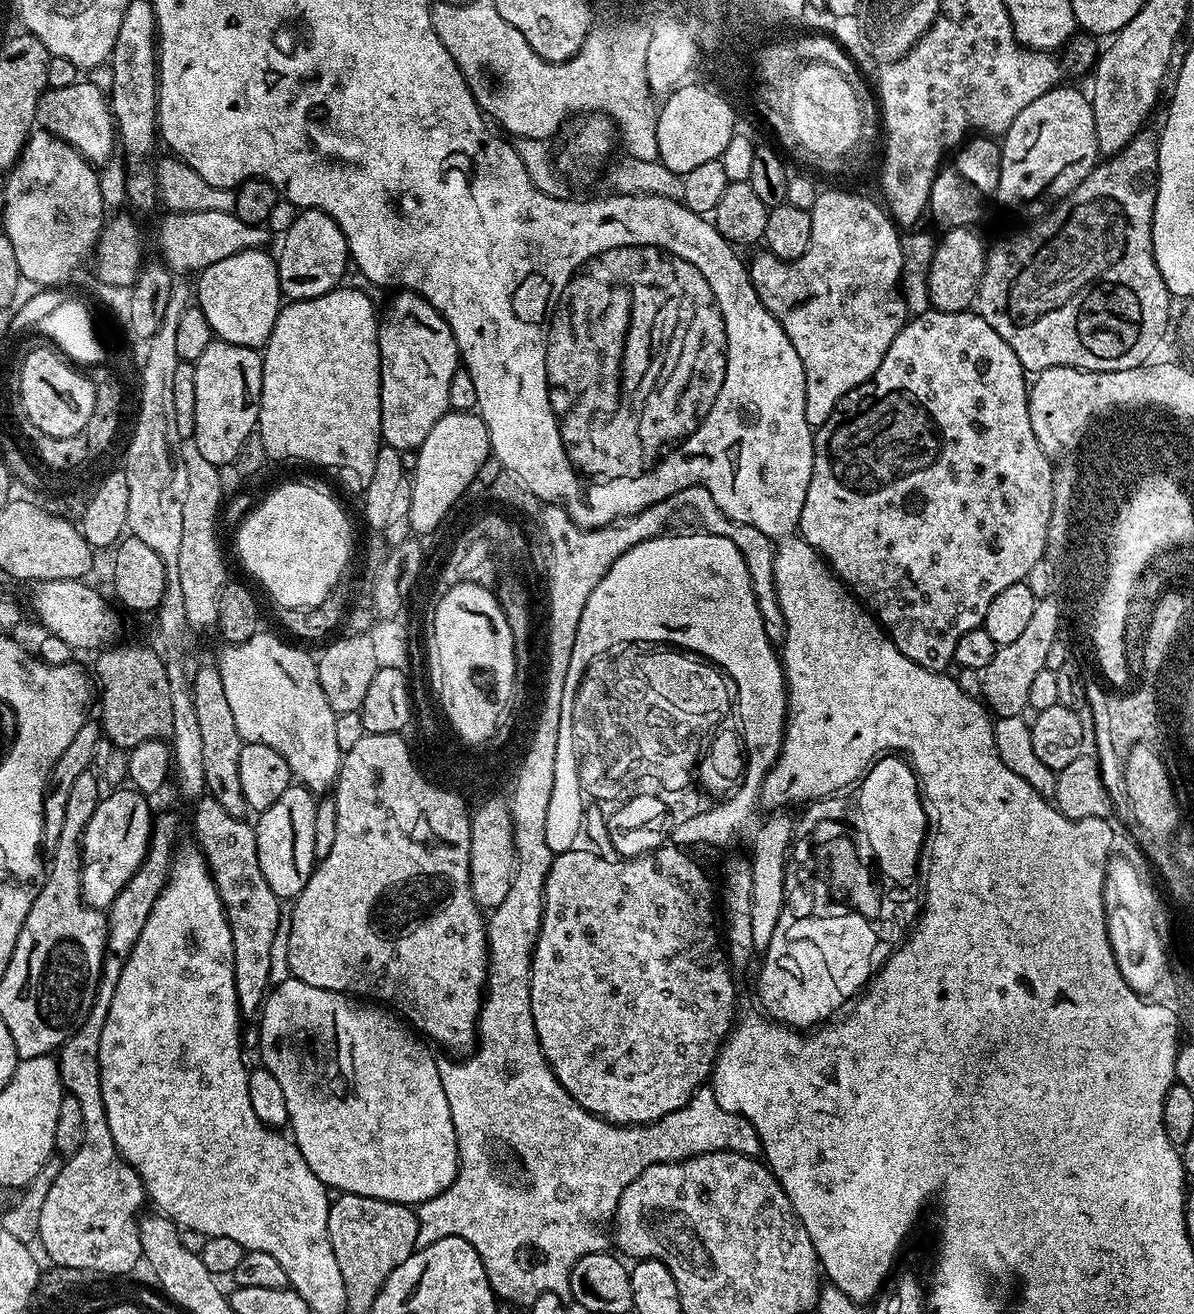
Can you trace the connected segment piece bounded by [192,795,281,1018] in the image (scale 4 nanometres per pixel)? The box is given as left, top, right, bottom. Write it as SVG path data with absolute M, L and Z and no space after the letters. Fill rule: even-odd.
M205 795L195 804L196 813L192 816L192 824L196 827L194 840L204 849L208 871L220 892L234 938L234 974L240 1014L252 1018L261 1011L270 988L270 946L278 929L281 899L270 890L266 878L262 878L255 827L247 824L247 819L227 812L213 796Z

